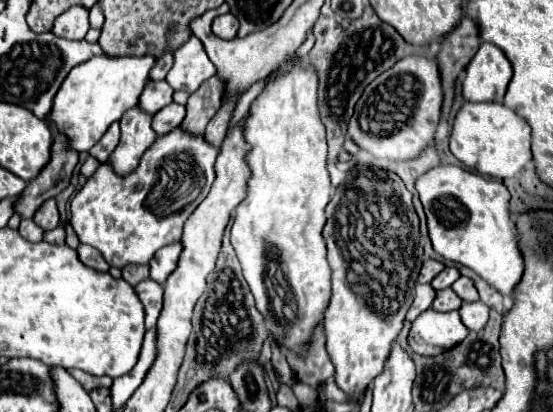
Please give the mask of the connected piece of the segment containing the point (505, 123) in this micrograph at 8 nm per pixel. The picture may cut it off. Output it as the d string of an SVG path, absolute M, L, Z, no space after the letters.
M464 103L454 119L450 151L456 155L458 161L474 169L476 173L494 179L504 179L518 175L530 163L530 135L532 129L528 121L524 121L518 113L512 113L512 109L508 109L502 103Z

